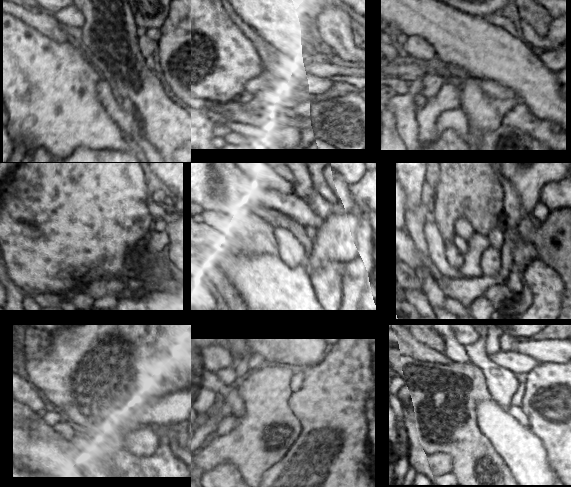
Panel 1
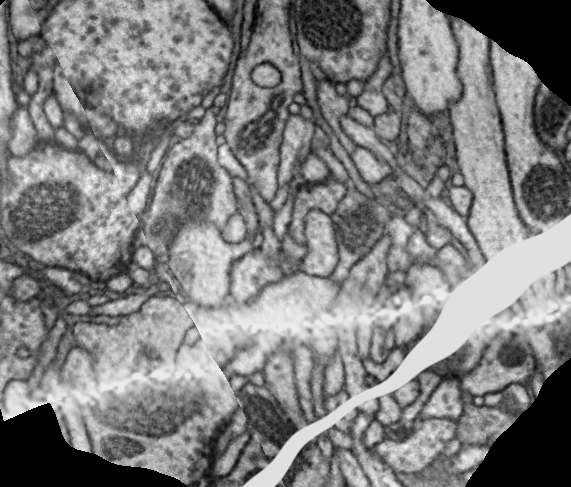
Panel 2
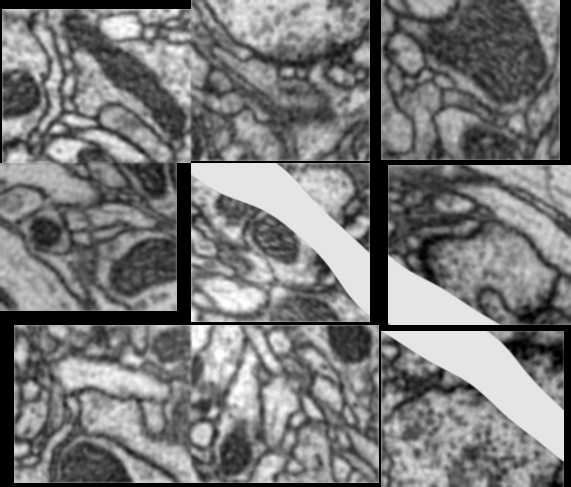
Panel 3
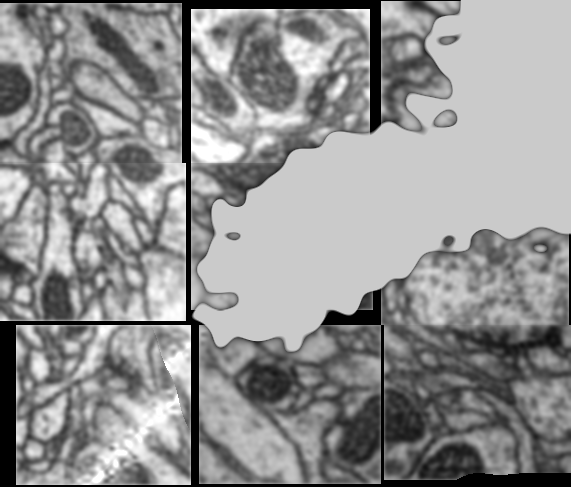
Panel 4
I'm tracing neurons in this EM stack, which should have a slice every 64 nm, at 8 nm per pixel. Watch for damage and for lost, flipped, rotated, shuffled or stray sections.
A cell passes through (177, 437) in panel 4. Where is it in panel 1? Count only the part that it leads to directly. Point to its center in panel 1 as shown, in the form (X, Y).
(417, 47)

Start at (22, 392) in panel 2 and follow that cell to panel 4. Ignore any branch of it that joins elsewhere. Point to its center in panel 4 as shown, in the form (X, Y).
(392, 16)

